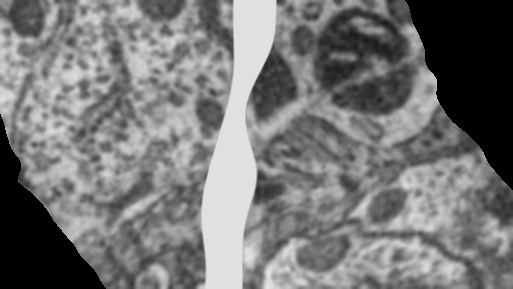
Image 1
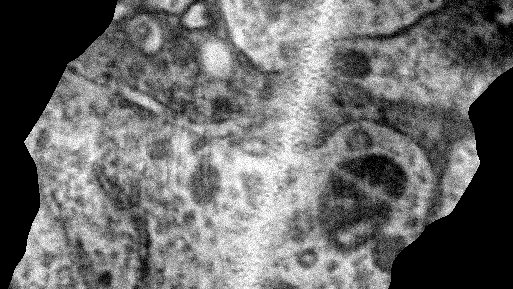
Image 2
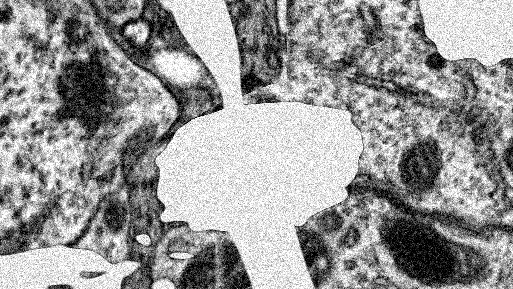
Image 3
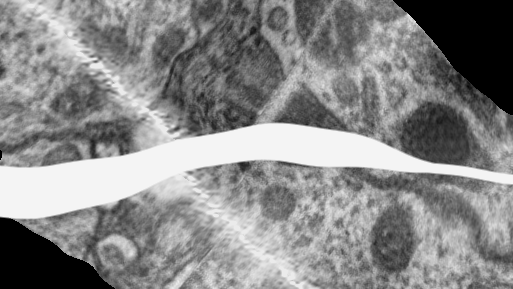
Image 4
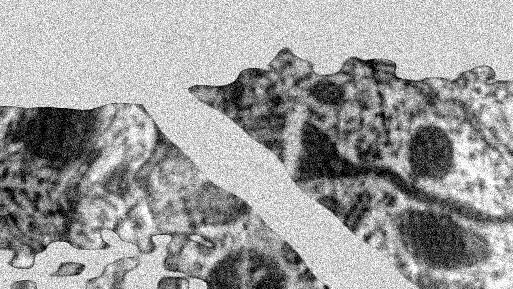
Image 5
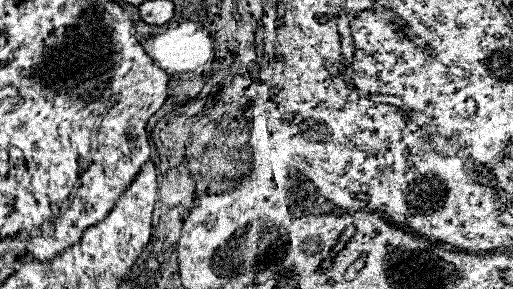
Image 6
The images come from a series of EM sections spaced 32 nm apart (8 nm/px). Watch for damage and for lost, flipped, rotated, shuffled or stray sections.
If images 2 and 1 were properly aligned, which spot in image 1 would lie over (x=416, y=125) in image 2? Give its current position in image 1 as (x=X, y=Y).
(x=434, y=143)

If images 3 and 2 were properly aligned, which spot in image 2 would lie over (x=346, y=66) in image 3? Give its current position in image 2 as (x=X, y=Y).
(x=133, y=202)

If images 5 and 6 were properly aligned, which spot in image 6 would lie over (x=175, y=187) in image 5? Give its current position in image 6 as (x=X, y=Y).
(x=178, y=144)

